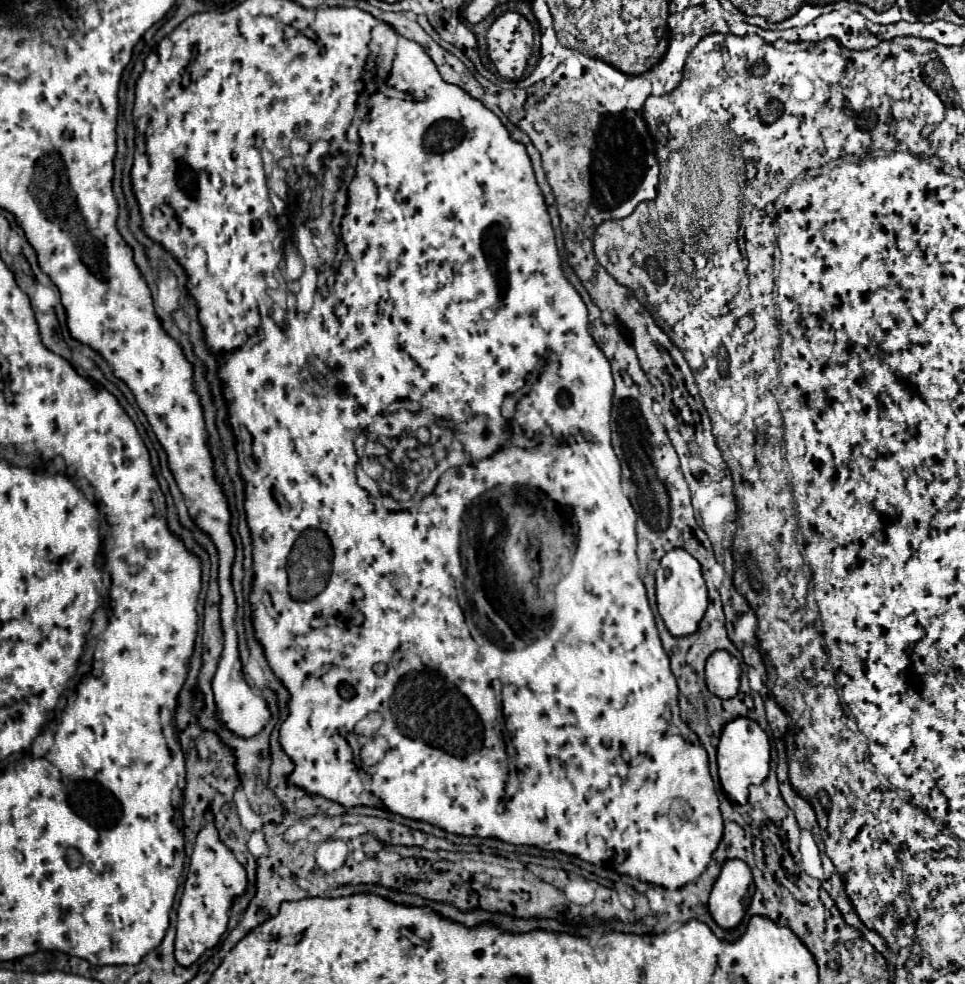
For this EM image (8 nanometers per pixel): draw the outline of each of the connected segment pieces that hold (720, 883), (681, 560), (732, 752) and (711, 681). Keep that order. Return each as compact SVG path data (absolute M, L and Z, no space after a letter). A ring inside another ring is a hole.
M729 859L709 895L709 911L715 923L723 929L733 929L741 923L749 901L755 893L751 869L741 859Z
M673 549L665 553L661 559L661 565L655 573L657 581L657 607L659 615L665 621L665 627L673 637L685 637L689 633L695 633L699 627L701 617L705 615L705 609L709 605L707 599L707 587L701 575L701 565L695 557L691 557L685 549Z
M733 719L725 725L717 747L719 779L729 801L745 805L749 797L749 785L761 785L769 775L769 737L753 719Z
M715 651L707 659L705 679L707 679L707 687L713 695L717 695L721 699L735 697L739 691L739 675L741 675L739 661L731 653Z

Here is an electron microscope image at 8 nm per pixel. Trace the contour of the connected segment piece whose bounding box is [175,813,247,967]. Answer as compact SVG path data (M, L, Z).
M205 813L205 825L195 841L187 881L183 885L183 897L177 909L175 957L179 965L185 967L193 965L207 949L213 949L219 943L221 935L227 931L233 899L241 897L245 889L247 889L245 867L233 857L233 853L225 845L221 845L217 827L213 825L213 813Z

